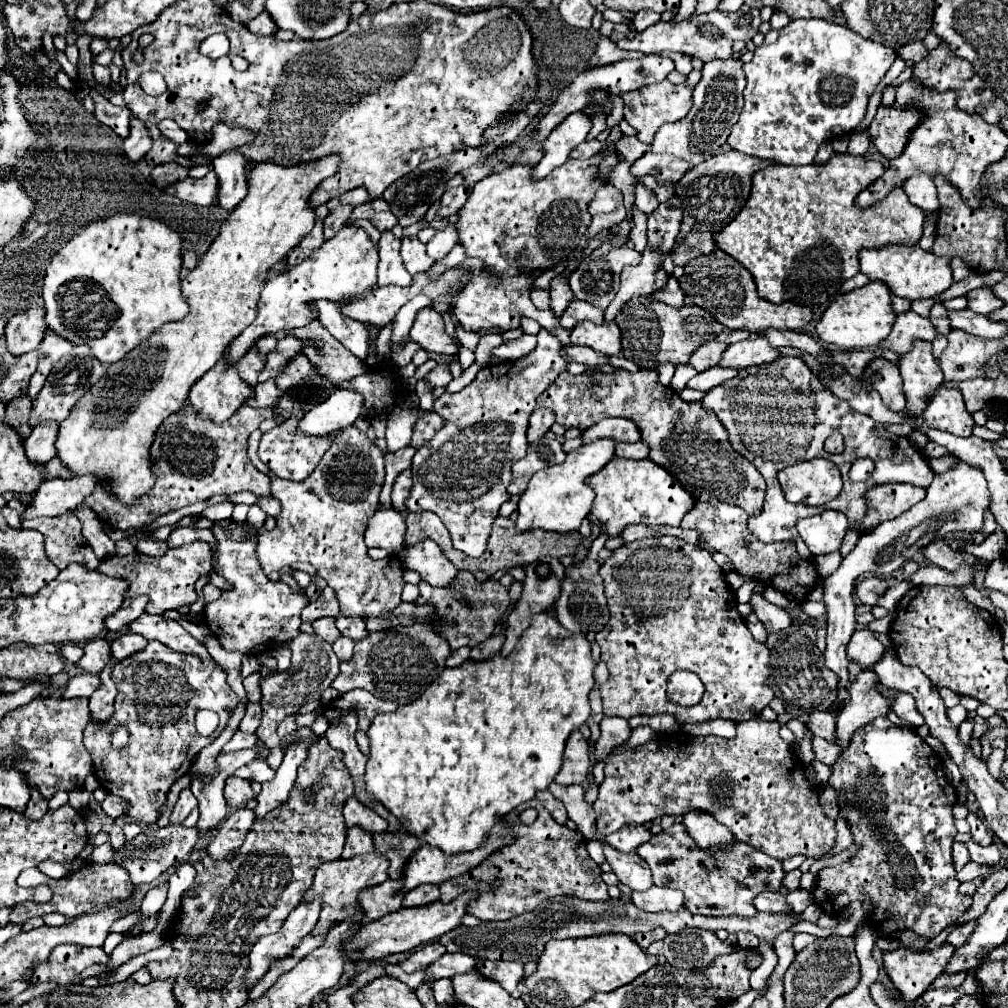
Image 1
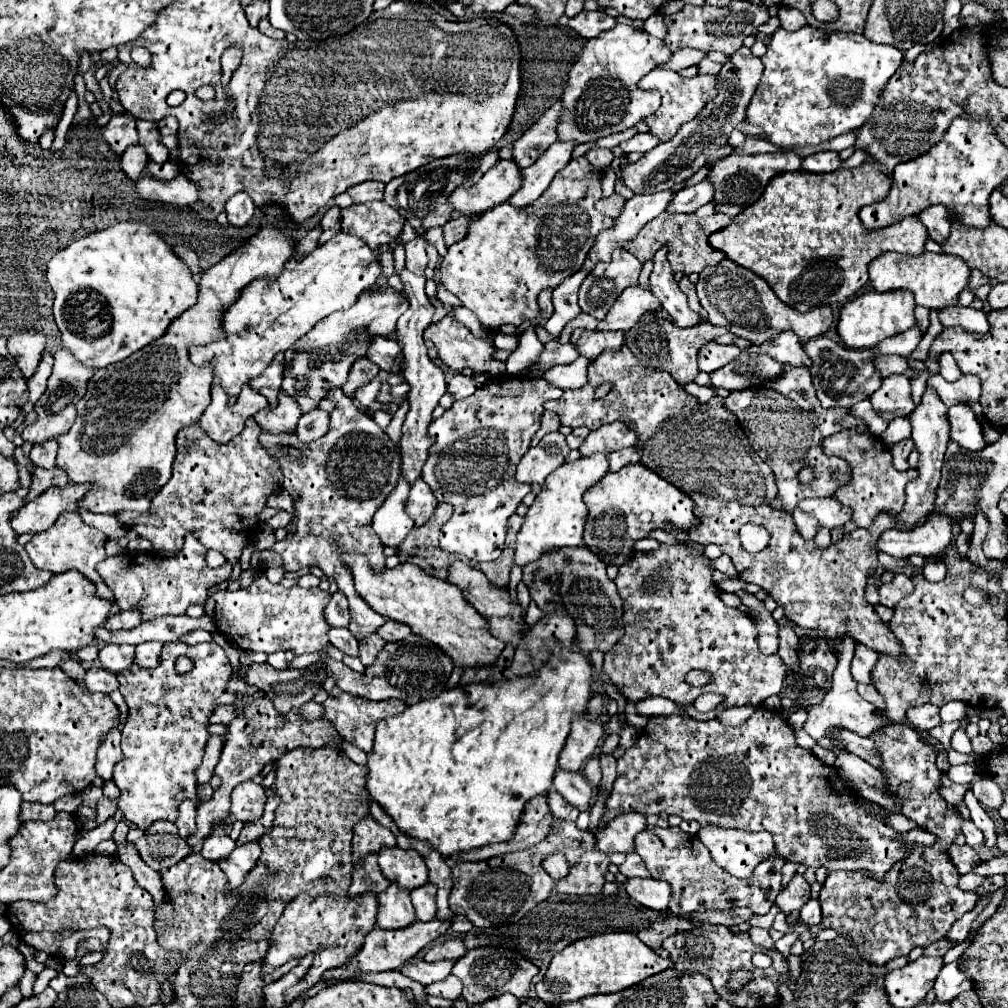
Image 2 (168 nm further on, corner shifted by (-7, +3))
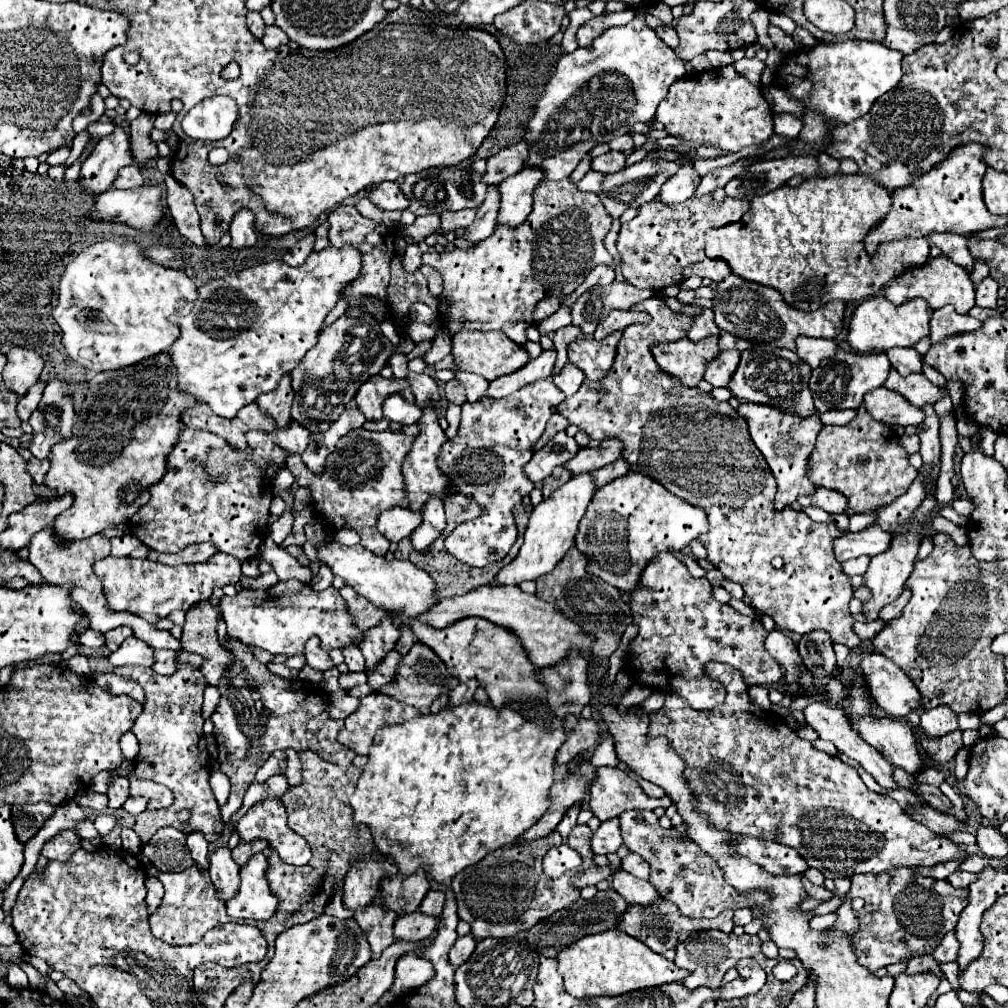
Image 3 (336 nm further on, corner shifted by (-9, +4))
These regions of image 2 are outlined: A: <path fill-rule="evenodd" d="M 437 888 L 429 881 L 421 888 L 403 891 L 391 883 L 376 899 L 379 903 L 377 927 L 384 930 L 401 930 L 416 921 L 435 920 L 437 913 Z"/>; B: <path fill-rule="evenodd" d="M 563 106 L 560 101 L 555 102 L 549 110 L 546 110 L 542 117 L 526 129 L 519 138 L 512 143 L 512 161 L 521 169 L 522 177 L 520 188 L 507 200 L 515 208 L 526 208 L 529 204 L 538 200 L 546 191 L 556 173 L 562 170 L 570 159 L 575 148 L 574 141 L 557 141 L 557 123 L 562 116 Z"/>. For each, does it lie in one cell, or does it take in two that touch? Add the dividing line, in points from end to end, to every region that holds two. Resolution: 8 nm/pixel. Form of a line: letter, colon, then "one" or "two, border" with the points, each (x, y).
A: two, border (409, 891), (411, 904), (417, 920)
B: two, border (556, 141), (528, 167), (521, 169)

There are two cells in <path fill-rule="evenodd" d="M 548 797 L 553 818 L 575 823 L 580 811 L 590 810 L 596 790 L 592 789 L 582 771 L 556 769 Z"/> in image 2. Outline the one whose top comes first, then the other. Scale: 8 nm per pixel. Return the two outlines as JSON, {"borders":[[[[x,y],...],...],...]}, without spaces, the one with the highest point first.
{"borders":[[[[556,769],[552,790],[581,811],[589,811],[596,797],[596,790],[592,789],[582,771],[567,772]]],[[[553,790],[548,793],[549,806],[552,811],[553,818],[559,821],[576,822],[578,814],[581,810],[575,806],[571,806],[569,802]]]]}

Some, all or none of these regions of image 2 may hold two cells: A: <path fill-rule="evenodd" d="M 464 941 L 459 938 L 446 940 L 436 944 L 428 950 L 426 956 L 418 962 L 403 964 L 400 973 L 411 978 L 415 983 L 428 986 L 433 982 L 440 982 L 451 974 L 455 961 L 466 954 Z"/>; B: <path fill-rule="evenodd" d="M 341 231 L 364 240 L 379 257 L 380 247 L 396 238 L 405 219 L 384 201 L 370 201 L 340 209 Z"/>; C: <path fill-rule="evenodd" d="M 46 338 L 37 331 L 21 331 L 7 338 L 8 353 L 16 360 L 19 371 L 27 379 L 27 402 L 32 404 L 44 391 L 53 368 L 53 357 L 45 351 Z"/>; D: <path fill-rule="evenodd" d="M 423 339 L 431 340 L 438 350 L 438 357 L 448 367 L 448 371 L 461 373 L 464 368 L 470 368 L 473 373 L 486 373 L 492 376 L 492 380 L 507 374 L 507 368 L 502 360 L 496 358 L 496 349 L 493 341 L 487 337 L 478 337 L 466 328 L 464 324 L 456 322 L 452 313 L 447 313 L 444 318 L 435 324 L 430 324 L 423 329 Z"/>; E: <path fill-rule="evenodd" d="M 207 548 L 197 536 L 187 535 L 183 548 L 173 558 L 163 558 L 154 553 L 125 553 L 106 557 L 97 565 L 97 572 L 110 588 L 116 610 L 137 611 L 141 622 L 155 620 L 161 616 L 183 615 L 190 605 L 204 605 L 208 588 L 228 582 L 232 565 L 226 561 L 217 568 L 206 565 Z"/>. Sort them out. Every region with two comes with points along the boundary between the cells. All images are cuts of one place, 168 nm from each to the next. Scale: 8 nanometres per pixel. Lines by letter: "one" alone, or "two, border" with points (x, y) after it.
A: two, border (422, 959), (428, 962), (441, 959), (455, 960)
B: one
C: two, border (45, 351), (40, 358), (37, 368), (27, 379)
D: one
E: one

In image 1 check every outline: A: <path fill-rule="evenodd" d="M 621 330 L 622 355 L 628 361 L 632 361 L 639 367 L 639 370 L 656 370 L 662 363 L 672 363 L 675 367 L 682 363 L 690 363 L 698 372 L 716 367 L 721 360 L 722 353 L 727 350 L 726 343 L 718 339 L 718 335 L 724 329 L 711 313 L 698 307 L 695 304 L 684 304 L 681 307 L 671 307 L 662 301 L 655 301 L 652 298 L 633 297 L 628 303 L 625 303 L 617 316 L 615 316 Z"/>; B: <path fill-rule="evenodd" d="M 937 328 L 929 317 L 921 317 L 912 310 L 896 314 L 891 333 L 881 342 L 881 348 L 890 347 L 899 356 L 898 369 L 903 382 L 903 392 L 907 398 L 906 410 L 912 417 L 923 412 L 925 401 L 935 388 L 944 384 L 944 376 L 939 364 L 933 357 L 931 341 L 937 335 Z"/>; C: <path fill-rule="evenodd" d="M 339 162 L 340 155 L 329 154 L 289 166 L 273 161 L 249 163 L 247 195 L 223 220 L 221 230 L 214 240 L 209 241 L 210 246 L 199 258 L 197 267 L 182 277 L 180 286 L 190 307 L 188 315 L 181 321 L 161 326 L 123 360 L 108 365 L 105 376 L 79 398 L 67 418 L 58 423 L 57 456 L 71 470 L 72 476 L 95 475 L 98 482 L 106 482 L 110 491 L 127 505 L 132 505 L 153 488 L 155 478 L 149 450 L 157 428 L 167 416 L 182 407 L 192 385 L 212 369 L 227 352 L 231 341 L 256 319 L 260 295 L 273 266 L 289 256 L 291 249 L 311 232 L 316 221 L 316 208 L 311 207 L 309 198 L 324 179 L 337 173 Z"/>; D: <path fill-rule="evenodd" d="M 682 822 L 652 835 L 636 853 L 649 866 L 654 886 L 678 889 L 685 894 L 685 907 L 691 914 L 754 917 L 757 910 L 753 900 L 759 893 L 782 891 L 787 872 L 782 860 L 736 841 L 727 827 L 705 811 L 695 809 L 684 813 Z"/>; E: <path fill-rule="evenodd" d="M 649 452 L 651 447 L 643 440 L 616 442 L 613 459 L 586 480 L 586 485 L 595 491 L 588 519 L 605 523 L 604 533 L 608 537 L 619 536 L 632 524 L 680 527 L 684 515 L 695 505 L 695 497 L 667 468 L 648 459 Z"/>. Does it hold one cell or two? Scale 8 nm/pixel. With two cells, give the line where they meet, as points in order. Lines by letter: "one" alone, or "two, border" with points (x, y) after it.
A: two, border (717, 339), (706, 340), (689, 357), (689, 361)
B: two, border (930, 342), (922, 338), (915, 338), (905, 351), (897, 353)
C: one
D: two, border (682, 823), (688, 834), (701, 847), (723, 845), (733, 840), (735, 841)
E: two, border (614, 456), (631, 458), (647, 458)

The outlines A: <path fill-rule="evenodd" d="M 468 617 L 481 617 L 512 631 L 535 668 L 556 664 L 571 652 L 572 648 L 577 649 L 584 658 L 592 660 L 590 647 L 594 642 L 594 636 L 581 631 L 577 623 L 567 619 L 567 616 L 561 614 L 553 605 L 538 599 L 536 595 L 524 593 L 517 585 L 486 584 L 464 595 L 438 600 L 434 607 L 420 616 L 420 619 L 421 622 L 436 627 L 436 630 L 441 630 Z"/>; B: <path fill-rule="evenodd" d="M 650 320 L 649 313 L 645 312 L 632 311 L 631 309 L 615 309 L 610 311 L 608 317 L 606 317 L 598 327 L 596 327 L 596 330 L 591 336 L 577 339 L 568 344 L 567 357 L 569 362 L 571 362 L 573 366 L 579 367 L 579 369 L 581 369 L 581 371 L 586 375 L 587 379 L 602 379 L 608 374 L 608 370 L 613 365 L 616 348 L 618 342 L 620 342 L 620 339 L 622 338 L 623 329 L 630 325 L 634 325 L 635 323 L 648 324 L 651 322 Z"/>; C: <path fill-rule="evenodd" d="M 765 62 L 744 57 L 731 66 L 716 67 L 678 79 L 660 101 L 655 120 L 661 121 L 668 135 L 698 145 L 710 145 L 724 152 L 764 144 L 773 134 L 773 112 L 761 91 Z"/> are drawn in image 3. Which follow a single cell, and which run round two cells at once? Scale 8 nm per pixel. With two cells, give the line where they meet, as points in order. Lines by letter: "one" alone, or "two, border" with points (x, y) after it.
A: one
B: two, border (622, 332), (614, 330), (599, 340), (595, 340), (591, 335)
C: two, border (731, 66), (750, 81), (759, 84)

